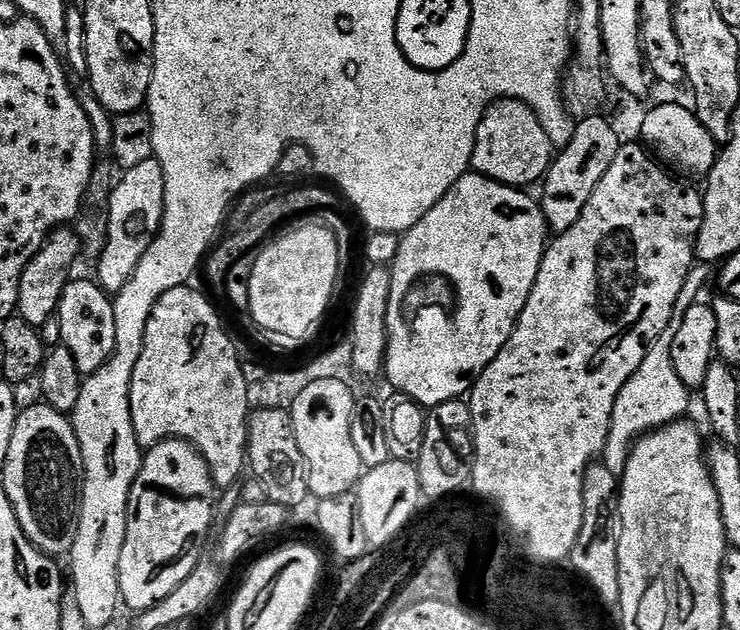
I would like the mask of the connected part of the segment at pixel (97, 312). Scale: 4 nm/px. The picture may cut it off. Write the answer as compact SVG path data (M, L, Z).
M69 279L66 290L62 290L58 319L61 324L63 347L74 354L81 377L93 376L110 358L114 350L114 306L113 297L100 287L95 279Z

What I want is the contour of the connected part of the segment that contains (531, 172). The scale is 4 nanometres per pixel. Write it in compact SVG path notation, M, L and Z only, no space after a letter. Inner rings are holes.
M495 100L486 110L478 126L472 151L472 168L481 176L488 176L511 188L527 189L527 184L539 185L548 175L554 159L552 140L542 130L538 114L521 100Z

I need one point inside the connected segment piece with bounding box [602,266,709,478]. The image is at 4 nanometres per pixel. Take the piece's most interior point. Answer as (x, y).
(654, 396)

